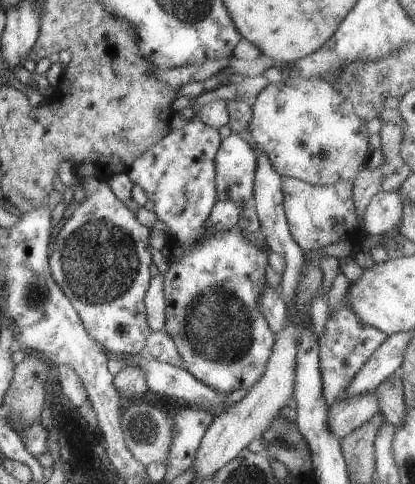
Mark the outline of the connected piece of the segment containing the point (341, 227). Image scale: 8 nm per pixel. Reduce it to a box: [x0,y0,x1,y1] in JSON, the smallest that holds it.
[282,178,366,251]

